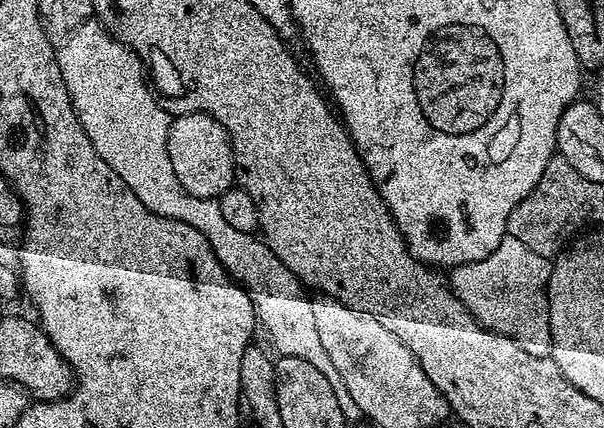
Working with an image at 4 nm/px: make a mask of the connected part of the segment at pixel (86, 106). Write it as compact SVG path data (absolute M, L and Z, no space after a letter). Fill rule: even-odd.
M97 21L80 25L62 40L57 52L60 73L76 117L84 133L88 133L88 141L92 141L92 149L104 157L104 165L108 165L108 169L112 169L112 173L116 173L116 177L120 177L120 181L124 181L124 185L140 197L149 211L160 217L184 221L184 225L198 229L216 253L220 265L248 293L257 326L266 330L275 352L301 357L320 369L336 401L345 404L348 389L320 341L320 332L312 314L311 296L304 290L303 284L257 234L249 235L232 229L232 225L224 221L217 199L196 197L188 193L180 181L176 181L172 161L168 161L168 129L172 116L156 98L144 74L142 60Z

